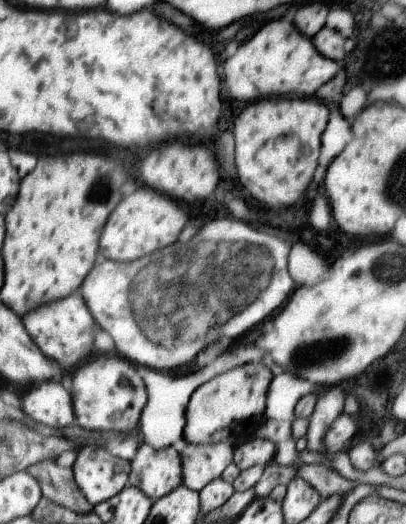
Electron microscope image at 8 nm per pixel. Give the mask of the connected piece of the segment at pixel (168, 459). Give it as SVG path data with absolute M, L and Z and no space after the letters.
M141 444L130 461L127 486L142 490L153 502L181 485L182 464L179 464L179 456L171 446L155 450Z

